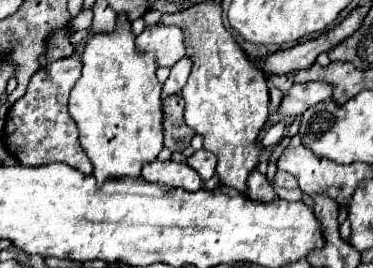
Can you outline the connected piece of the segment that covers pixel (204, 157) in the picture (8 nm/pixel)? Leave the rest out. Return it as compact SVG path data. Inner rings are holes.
M198 150L188 158L188 164L200 174L200 178L206 182L216 172L216 156L208 150Z

